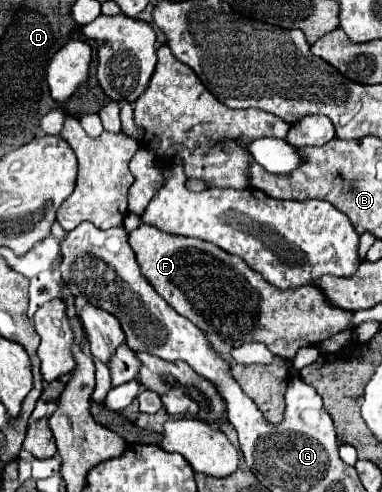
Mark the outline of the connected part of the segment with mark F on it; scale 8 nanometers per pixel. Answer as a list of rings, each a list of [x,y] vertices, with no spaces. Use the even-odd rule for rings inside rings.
[[[144,223],[128,239],[142,275],[158,295],[198,329],[218,333],[232,347],[260,341],[272,353],[294,359],[298,347],[316,347],[340,331],[352,329],[354,313],[332,305],[320,287],[306,285],[280,291],[252,271],[240,257],[222,251],[214,243],[164,233]]]

